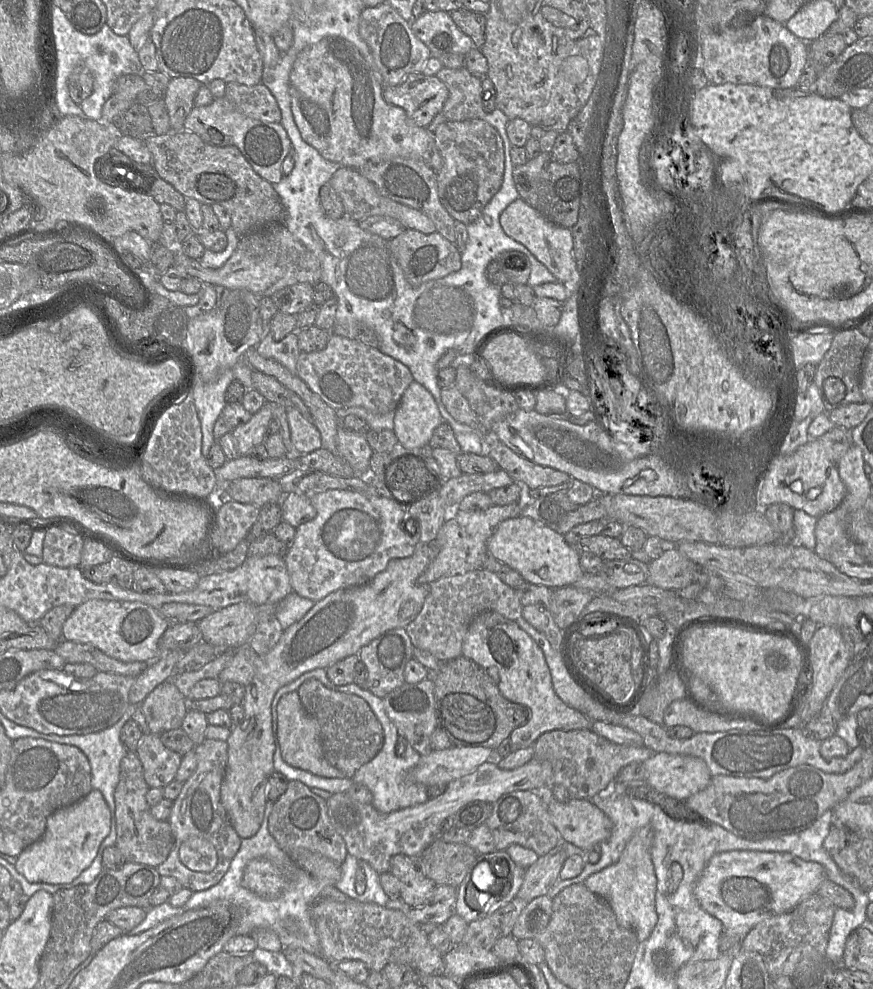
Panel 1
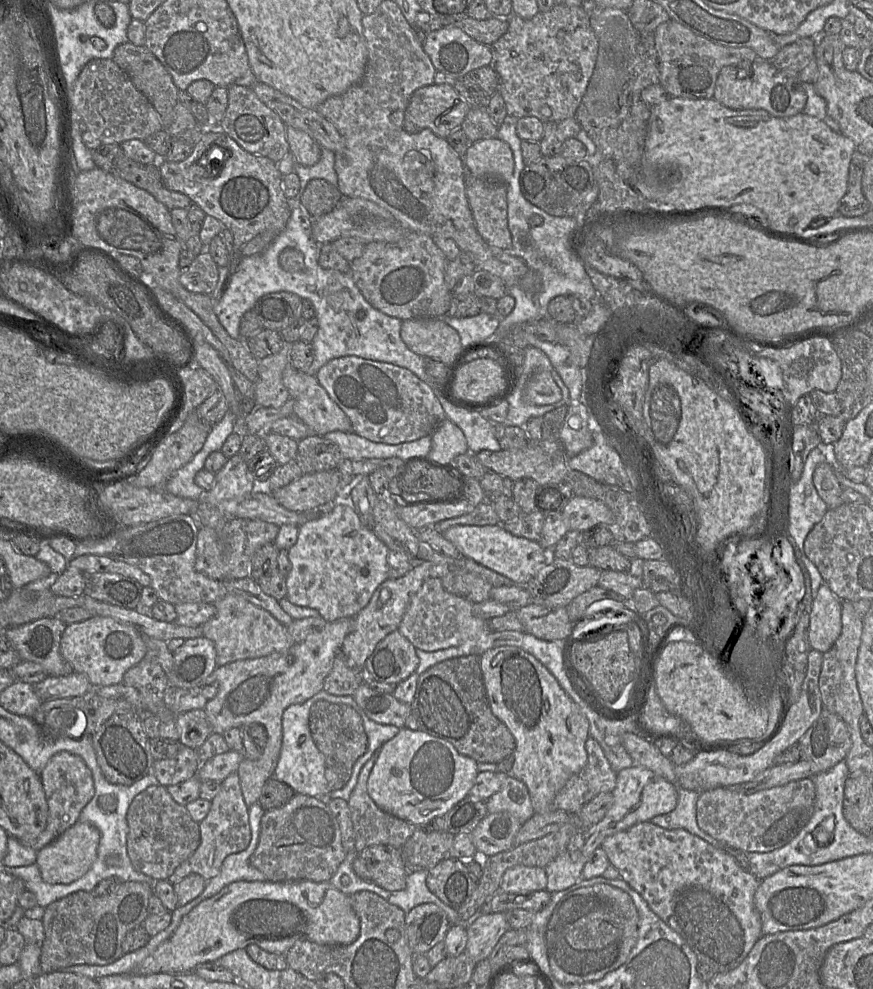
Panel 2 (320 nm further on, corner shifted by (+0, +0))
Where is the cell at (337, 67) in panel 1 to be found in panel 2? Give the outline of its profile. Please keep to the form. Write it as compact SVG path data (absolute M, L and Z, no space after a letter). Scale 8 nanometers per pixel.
M426 128L414 134L402 129L369 129L344 137L344 146L334 152L338 189L343 197L360 197L370 200L389 211L404 229L434 237L452 239L462 252L474 261L476 270L487 271L499 277L507 288L520 287L528 297L541 290L540 275L531 270L520 257L510 250L502 250L487 244L478 233L466 195L466 168L463 158L445 138Z

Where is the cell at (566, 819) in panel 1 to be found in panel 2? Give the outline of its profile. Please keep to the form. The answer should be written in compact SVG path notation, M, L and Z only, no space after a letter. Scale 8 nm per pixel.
M650 821L635 824L607 837L601 848L621 878L643 897L659 918L686 941L699 962L706 963L716 973L736 968L763 936L760 913L754 902L761 880L743 869L725 850L712 846L684 829L667 830Z

